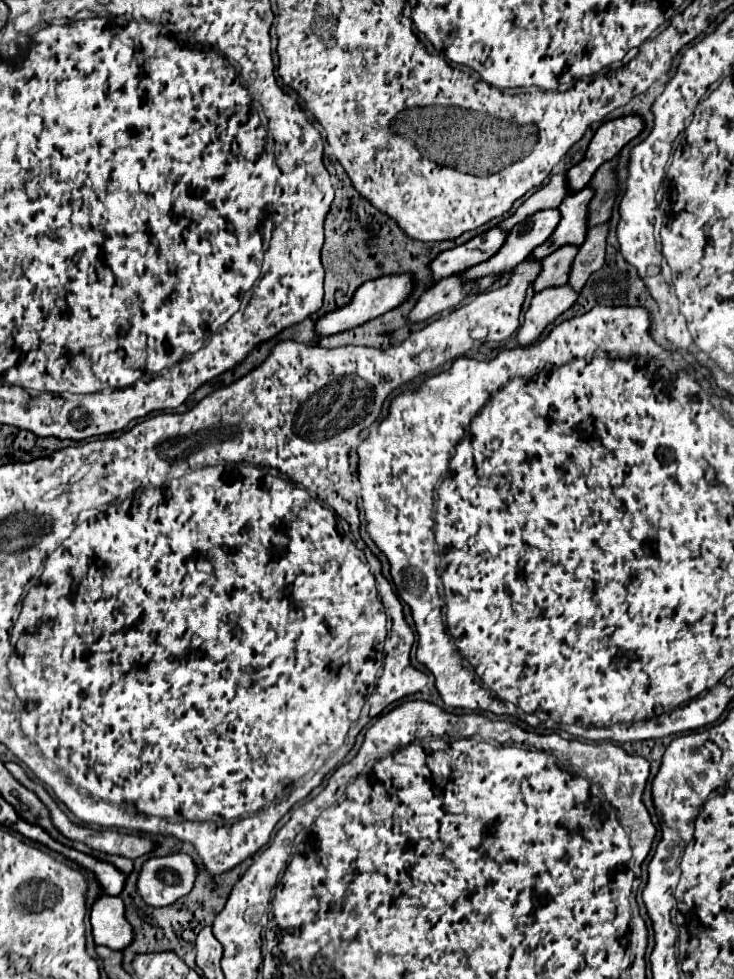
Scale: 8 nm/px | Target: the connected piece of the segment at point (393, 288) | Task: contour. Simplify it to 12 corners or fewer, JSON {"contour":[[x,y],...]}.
{"contour":[[410,275],[366,281],[314,323],[320,337],[358,327],[408,299]]}

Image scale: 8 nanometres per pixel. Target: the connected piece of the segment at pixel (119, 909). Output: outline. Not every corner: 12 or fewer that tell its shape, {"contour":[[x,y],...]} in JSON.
{"contour":[[120,897],[90,909],[96,945],[120,951],[134,939]]}

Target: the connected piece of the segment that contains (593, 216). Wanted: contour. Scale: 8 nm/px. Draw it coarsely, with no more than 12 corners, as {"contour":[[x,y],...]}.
{"contour":[[614,165],[598,167],[588,183],[588,227],[610,219],[616,197]]}

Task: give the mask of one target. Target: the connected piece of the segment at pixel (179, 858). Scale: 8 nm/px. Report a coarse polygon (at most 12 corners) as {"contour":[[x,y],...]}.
{"contour":[[184,853],[150,857],[136,895],[166,907],[190,893],[196,865]]}

